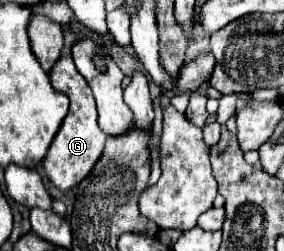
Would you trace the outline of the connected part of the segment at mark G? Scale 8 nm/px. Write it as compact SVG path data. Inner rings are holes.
M61 56L57 60L57 66L53 66L53 70L49 72L49 76L51 76L53 88L59 92L65 92L69 96L71 106L65 116L65 122L61 124L61 130L57 132L57 138L53 138L53 142L49 146L49 154L45 154L45 162L41 162L41 164L43 164L43 170L49 176L49 180L59 190L69 190L91 172L93 164L97 162L97 158L103 152L103 144L105 144L107 136L101 134L101 128L97 126L97 110L95 110L93 94L85 82L85 78L81 78L77 68L73 66L73 58Z

